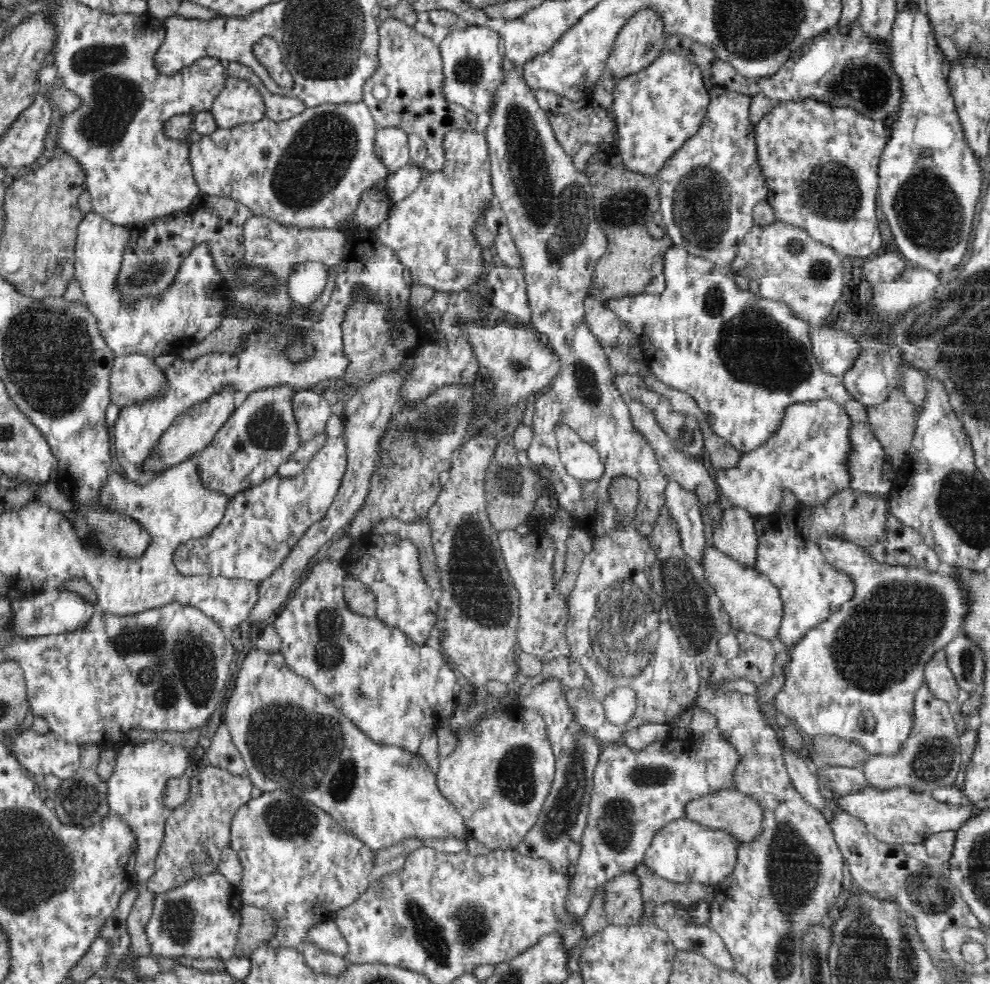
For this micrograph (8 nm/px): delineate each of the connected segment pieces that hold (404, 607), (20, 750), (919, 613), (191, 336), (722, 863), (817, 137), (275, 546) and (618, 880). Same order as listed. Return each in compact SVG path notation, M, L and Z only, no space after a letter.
M368 534L356 540L341 564L346 574L359 580L372 591L379 621L401 630L418 646L432 643L432 628L437 623L439 601L434 598L433 590L424 581L419 551L410 540L396 534Z
M29 727L10 740L10 751L32 776L54 775L66 780L78 770L80 745L68 742L51 731L38 734Z
M822 534L818 537L817 543L822 556L826 559L829 566L846 574L854 581L856 592L854 592L854 598L850 602L846 602L845 605L842 605L840 609L826 618L824 622L821 622L820 625L810 630L808 634L805 634L805 637L800 642L796 642L790 647L790 651L792 651L792 664L786 668L786 678L784 678L786 684L776 694L774 706L778 712L795 720L795 723L809 735L852 739L862 745L871 755L884 754L886 756L896 756L896 754L902 752L902 748L904 748L904 744L914 728L914 696L916 696L919 686L924 682L923 670L926 663L932 658L934 652L945 648L956 635L962 633L961 622L966 610L965 598L963 598L965 594L963 594L963 590L961 590L957 580L947 575L945 568L939 574L930 574L922 569L907 570L902 567L878 564L867 557L863 547L854 543L854 541L848 541L844 536Z
M94 210L81 220L75 240L75 279L83 291L84 304L96 319L115 358L134 354L153 359L162 355L178 356L221 326L220 314L230 290L220 278L207 246L200 245L182 264L174 285L160 297L146 297L134 305L122 305L114 282L128 237L124 226L106 220Z
M684 818L670 822L655 838L645 854L645 863L652 872L672 882L722 884L734 872L738 848L742 846L732 834Z
M803 101L800 103L780 103L774 104L774 108L767 113L757 124L758 139L758 157L762 165L762 171L766 175L766 181L770 185L770 198L768 203L776 209L776 217L784 223L803 228L820 242L827 243L834 247L844 256L852 257L868 257L870 254L876 254L880 249L882 239L878 230L878 218L876 217L876 202L878 202L878 186L880 186L880 175L878 174L878 166L880 158L886 148L886 144L890 140L890 132L886 130L883 122L876 122L869 118L863 117L861 114L854 112L852 109L834 109L821 104L817 101Z
M331 413L326 427L328 434L326 446L310 460L300 474L283 477L276 473L229 498L223 519L210 536L186 541L175 550L174 563L178 571L182 574L210 574L211 577L239 578L256 584L268 578L274 570L278 569L278 566L281 566L283 558L298 542L302 533L311 524L324 518L338 492L347 467L347 452L344 435L342 435L343 426L342 417Z
M634 869L613 876L603 884L602 909L609 925L630 926L644 921L642 881Z

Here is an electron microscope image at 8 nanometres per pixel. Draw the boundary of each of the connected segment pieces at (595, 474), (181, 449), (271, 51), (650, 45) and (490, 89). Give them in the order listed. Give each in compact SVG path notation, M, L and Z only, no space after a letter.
M564 426L558 427L556 439L562 464L569 475L582 481L603 478L606 467L590 443Z
M232 384L224 385L206 400L187 408L179 418L174 420L170 429L162 434L161 441L158 442L158 450L154 450L154 454L146 461L146 472L158 474L183 460L196 457L212 442L214 435L225 426L234 410L236 410L236 389Z
M263 36L254 46L257 57L270 73L270 78L283 89L294 86L293 76L284 64L283 54L272 36Z
M642 10L640 13L634 14L633 18L630 18L618 33L607 60L606 71L615 79L628 78L632 74L638 74L667 49L666 42L667 35L659 16L653 10Z
M462 25L453 28L439 46L444 65L446 98L452 103L464 105L476 115L488 113L494 90L498 90L503 77L504 58L498 33L480 25Z

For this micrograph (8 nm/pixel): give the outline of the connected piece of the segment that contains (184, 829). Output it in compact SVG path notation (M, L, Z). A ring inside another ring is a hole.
M212 765L203 767L198 776L192 776L190 779L190 796L188 799L183 805L178 806L174 811L170 811L168 816L165 816L162 844L157 850L155 871L152 878L147 880L144 885L152 893L158 894L180 886L195 876L216 872L222 849L231 845L231 820L236 811L245 806L256 794L255 785L247 774L233 774L228 770Z

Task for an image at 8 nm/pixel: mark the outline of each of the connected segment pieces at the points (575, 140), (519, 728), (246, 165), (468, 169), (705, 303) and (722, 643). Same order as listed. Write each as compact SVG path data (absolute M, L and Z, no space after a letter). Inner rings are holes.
M535 90L538 104L546 111L550 126L556 135L557 141L564 147L566 153L574 156L584 144L598 144L600 141L611 142L611 130L616 125L614 113L612 116L602 110L595 100L573 101L558 93L546 90Z
M513 704L509 705L506 710L502 710L502 712L496 712L496 714L490 716L488 720L480 722L472 732L460 732L460 734L458 734L454 752L450 754L450 756L440 759L438 772L436 773L436 785L438 786L440 793L442 793L447 799L447 802L450 802L450 805L454 806L455 810L458 810L470 836L481 843L484 850L493 851L498 849L506 850L507 848L516 849L518 845L523 843L526 834L532 829L532 826L534 826L534 824L536 824L535 822L538 820L538 814L542 811L544 802L546 801L548 794L550 794L550 788L553 784L554 778L555 756L549 738L547 737L544 719L541 717L541 714L535 710L525 709L520 704Z
M363 100L327 102L306 107L288 120L270 120L265 116L231 129L217 128L212 134L188 144L188 149L201 194L237 200L256 211L256 216L270 217L286 226L334 229L349 217L363 190L377 186L389 175L377 151L377 129L377 122Z
M454 130L446 136L446 164L442 170L426 172L416 190L404 200L392 203L386 220L374 233L398 255L407 268L412 285L428 286L435 292L458 293L476 283L483 268L482 247L476 242L472 227L480 223L479 210L494 199L488 158L486 132L481 130Z
M677 245L666 252L664 276L667 286L660 295L627 295L610 298L604 306L637 334L645 352L644 364L660 382L672 390L687 394L696 406L709 416L714 435L728 442L741 455L766 444L781 430L786 410L793 404L831 400L841 406L850 419L849 451L845 471L849 474L847 488L856 493L887 498L893 488L893 478L886 473L883 446L872 435L866 405L858 402L846 387L843 377L824 373L813 354L812 327L806 320L793 315L788 305L744 291L735 278L711 260L690 254Z
M714 546L706 548L704 576L716 596L720 598L724 610L728 610L730 632L718 640L720 654L726 660L733 660L739 653L738 632L756 634L764 640L776 640L780 636L780 626L784 618L784 605L777 586L762 572L744 567L737 560L720 552Z

